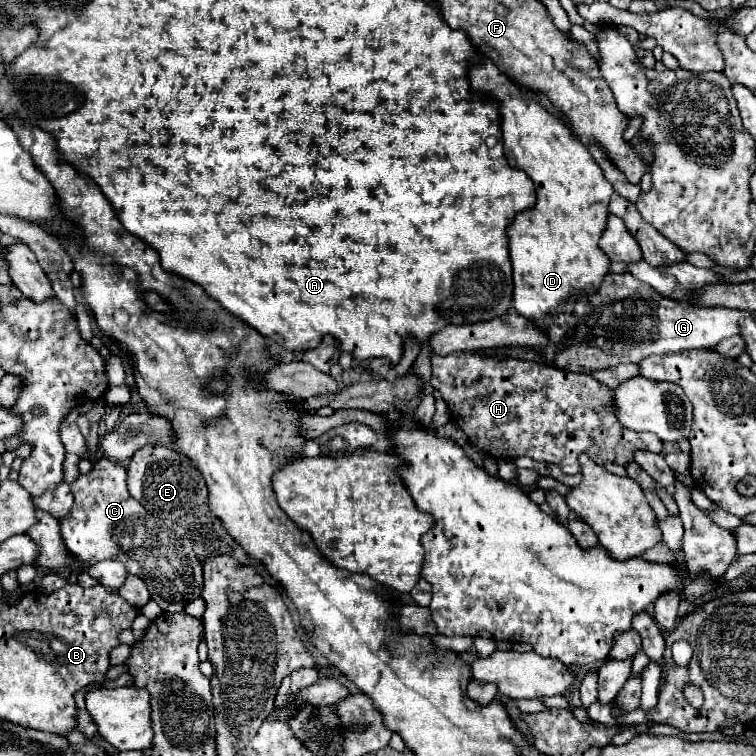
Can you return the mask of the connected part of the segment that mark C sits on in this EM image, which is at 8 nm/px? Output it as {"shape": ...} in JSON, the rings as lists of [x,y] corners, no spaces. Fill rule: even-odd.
{"shape":[[[99,459],[93,465],[91,473],[81,475],[71,485],[71,493],[75,495],[75,505],[67,517],[59,519],[59,523],[61,523],[61,537],[79,563],[89,567],[103,559],[121,561],[131,575],[137,575],[147,583],[151,599],[157,601],[165,613],[181,613],[185,611],[187,603],[191,603],[201,595],[203,563],[197,559],[193,551],[193,543],[187,537],[187,529],[181,527],[181,521],[171,521],[171,523],[159,521],[141,503],[137,503],[137,499],[133,499],[127,489],[127,471],[119,463],[109,459]]]}

